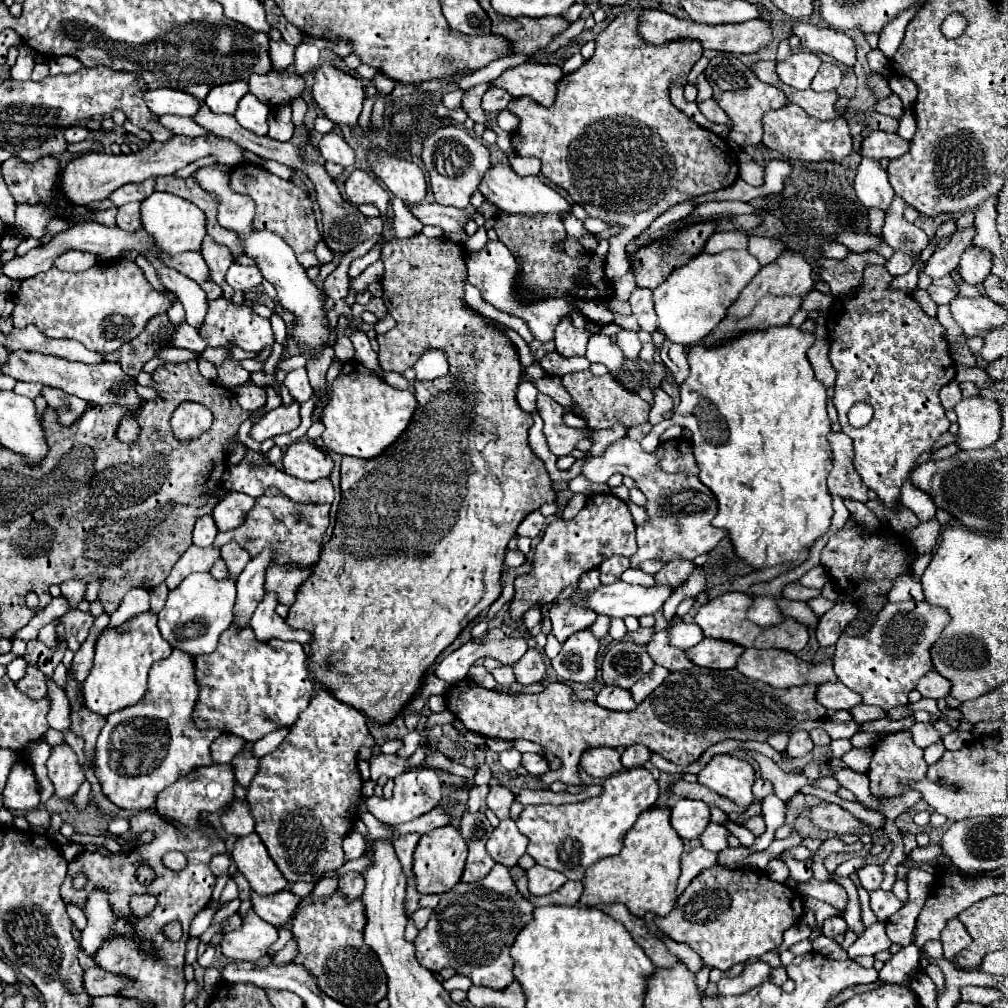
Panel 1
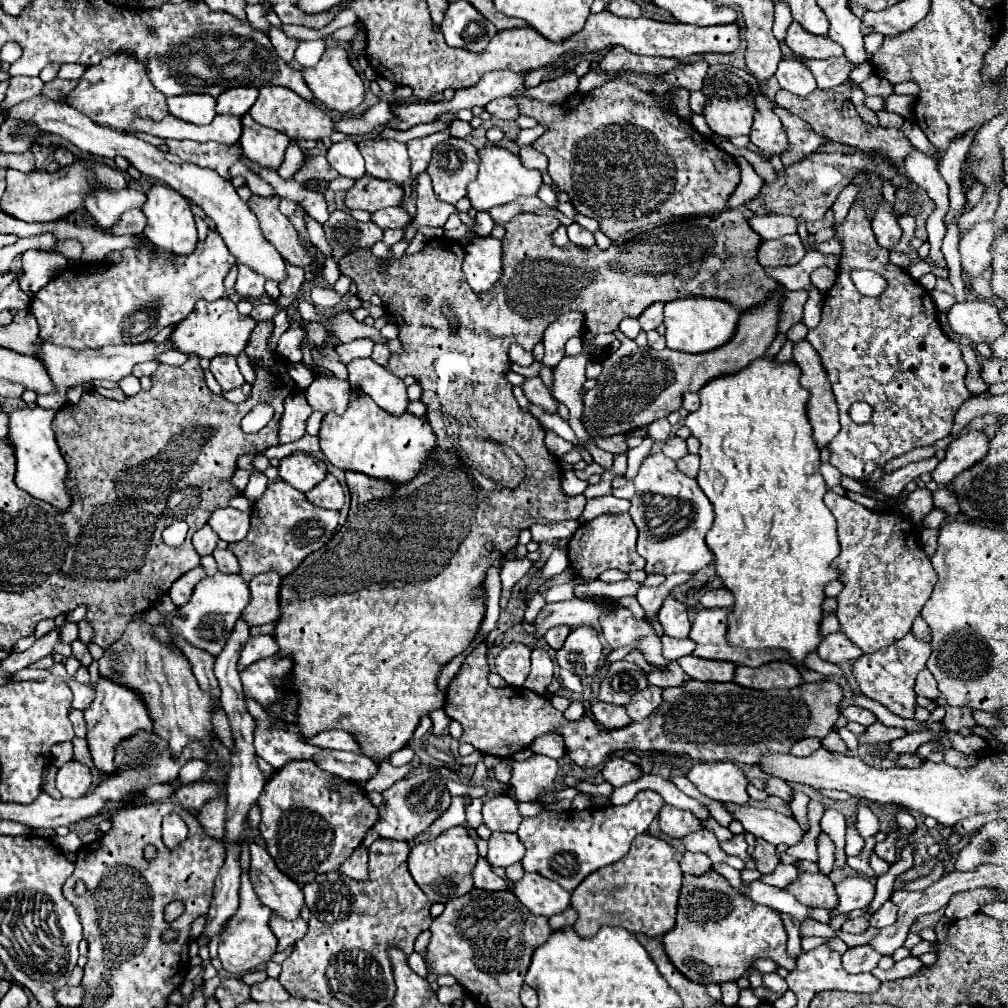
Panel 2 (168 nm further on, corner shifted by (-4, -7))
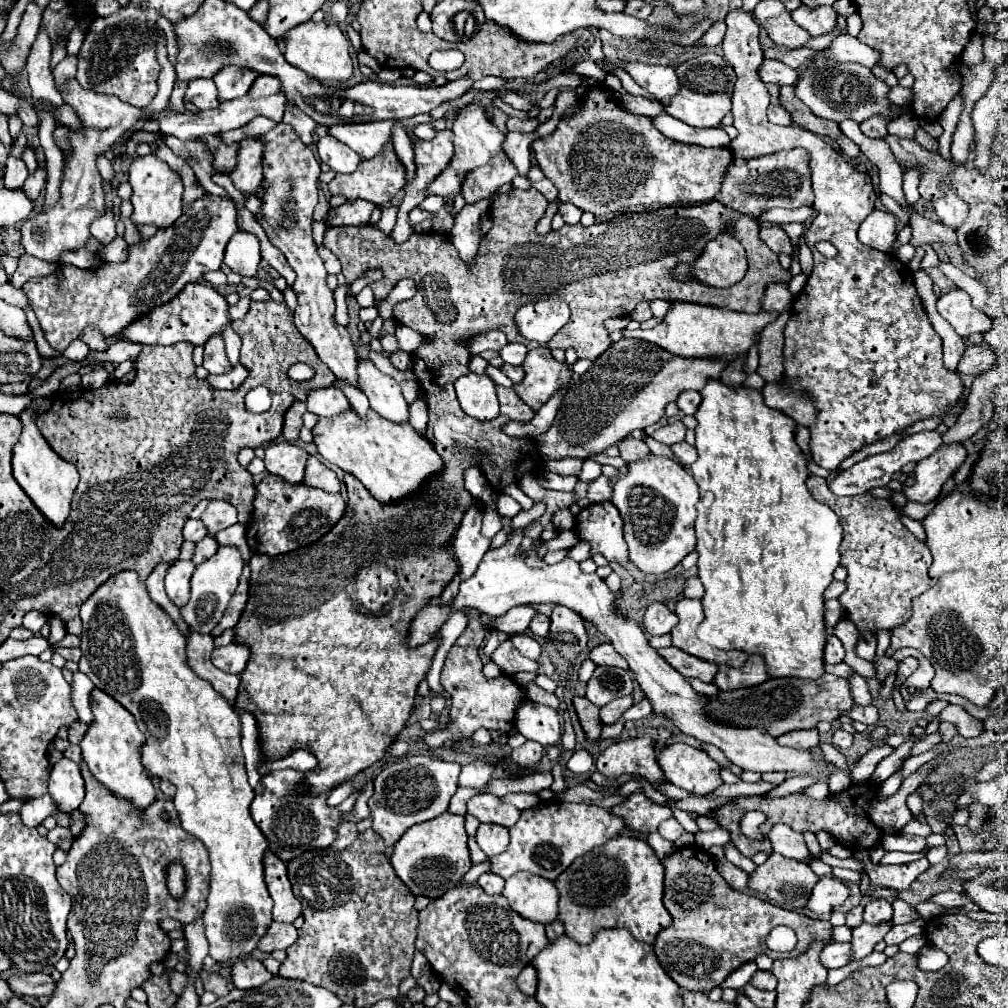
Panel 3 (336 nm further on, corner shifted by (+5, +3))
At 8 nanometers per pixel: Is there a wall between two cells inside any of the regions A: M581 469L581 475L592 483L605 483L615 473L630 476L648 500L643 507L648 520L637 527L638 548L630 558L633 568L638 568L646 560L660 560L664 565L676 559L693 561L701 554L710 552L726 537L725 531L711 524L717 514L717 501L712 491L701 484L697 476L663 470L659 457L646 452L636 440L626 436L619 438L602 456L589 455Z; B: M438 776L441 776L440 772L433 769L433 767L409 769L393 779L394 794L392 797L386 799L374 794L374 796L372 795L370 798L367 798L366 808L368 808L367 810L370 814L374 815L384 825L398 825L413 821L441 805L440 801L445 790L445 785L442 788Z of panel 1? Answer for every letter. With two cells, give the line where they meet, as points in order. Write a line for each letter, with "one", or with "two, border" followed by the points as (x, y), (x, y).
A: one
B: one

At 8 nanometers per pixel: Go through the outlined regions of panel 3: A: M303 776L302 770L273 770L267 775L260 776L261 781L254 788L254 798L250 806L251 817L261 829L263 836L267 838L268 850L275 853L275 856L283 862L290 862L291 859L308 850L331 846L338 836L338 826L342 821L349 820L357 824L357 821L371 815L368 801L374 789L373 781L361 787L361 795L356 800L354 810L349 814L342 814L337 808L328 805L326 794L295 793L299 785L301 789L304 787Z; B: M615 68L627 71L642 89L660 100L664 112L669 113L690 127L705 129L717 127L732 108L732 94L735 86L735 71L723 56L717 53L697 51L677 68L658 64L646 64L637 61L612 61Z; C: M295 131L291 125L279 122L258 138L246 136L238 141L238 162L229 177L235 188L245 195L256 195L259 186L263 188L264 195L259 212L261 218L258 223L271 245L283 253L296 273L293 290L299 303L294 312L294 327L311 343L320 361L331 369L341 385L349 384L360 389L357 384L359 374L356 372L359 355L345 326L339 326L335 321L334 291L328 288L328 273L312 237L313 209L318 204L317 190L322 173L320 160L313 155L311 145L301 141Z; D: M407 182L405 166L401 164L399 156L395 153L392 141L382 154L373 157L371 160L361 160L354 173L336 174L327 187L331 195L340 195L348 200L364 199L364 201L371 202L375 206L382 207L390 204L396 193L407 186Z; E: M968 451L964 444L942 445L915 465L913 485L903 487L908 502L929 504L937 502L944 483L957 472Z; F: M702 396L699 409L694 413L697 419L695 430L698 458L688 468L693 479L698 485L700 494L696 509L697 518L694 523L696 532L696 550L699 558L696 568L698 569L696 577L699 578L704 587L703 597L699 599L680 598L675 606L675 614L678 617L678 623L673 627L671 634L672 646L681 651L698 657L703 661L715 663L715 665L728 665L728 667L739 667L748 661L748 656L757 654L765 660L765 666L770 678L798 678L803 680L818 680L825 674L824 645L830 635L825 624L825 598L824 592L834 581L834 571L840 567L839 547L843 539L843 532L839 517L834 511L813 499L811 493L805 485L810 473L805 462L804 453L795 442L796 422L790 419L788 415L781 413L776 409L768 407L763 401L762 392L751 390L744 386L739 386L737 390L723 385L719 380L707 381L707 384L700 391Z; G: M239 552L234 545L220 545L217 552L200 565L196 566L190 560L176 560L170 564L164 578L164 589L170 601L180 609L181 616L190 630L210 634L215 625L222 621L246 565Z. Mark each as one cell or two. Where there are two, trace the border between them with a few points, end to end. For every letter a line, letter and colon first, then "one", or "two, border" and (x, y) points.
A: one
B: two, border (675, 69), (678, 91), (660, 100)
C: two, border (256, 138), (263, 145), (261, 184)
D: one
E: one
F: two, border (700, 600), (703, 617), (696, 627), (696, 636), (716, 648), (738, 649), (748, 655)
G: two, border (195, 565), (189, 580), (189, 598), (181, 609)

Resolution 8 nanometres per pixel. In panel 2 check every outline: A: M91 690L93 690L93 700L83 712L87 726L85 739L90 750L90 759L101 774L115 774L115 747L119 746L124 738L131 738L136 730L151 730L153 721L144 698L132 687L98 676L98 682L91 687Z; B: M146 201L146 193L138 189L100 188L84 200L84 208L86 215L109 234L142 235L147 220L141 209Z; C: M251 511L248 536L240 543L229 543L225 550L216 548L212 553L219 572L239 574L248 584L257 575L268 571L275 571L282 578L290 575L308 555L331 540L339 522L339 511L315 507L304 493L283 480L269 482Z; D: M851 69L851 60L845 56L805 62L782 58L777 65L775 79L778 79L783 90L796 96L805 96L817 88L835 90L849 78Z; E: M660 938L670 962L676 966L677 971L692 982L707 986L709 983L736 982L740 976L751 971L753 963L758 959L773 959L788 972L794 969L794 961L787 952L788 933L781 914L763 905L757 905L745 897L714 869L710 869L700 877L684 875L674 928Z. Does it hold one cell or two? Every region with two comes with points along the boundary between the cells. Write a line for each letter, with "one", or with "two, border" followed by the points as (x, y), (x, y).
A: one
B: two, border (140, 210), (138, 208), (126, 210), (107, 230)
C: two, border (227, 547), (239, 562), (239, 573)
D: two, border (805, 62), (804, 66), (815, 79), (817, 87)
E: one

